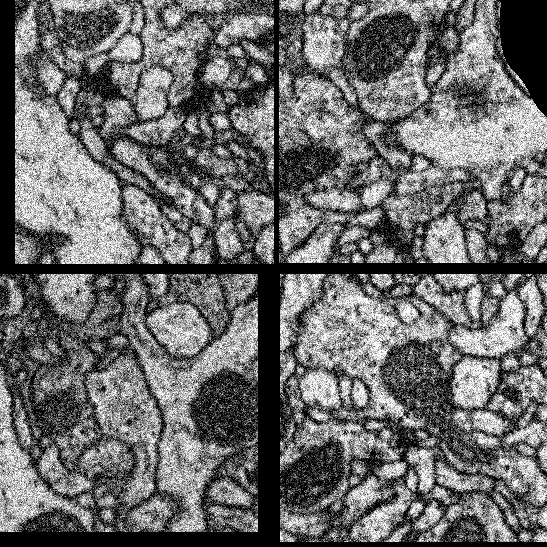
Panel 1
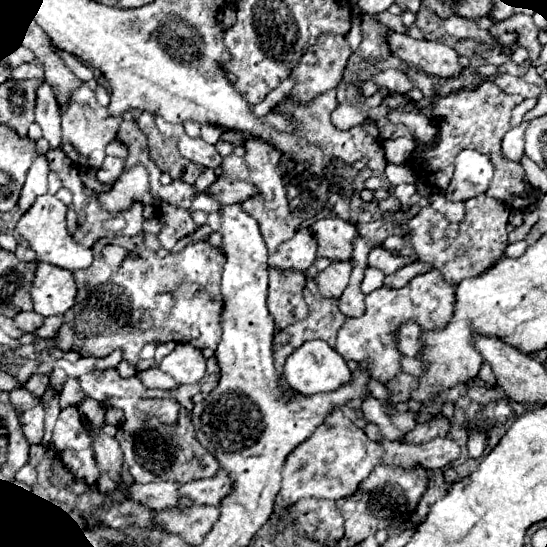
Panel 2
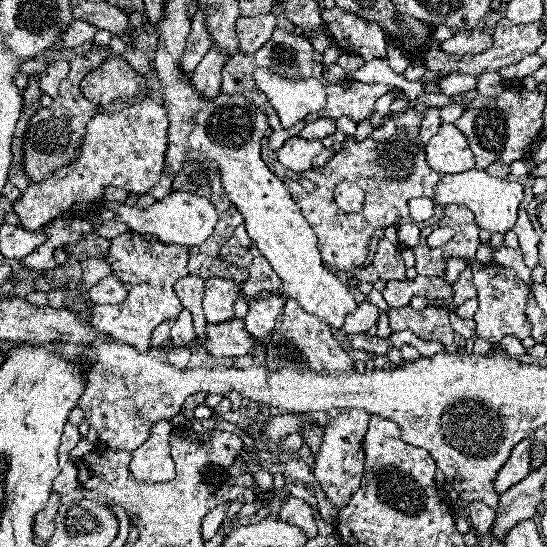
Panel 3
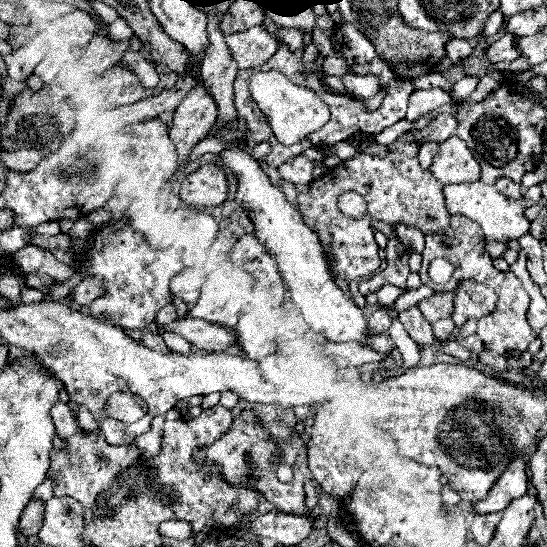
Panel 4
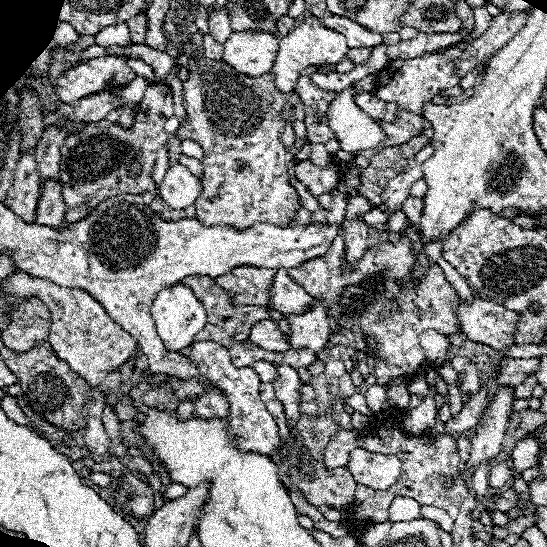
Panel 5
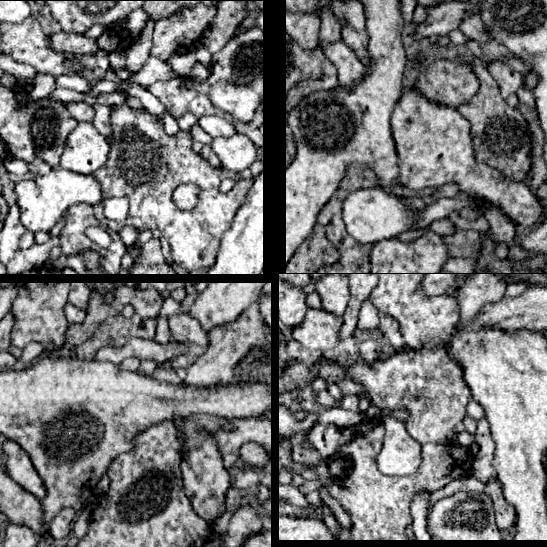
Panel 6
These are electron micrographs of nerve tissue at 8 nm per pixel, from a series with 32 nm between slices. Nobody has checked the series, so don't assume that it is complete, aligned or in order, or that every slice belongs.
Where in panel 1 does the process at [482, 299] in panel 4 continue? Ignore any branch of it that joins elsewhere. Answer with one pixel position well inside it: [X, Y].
[476, 245]

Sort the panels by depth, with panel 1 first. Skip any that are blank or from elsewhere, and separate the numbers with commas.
1, 5, 2, 6, 3, 4

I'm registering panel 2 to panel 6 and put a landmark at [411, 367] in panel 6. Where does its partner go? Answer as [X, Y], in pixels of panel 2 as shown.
[438, 255]

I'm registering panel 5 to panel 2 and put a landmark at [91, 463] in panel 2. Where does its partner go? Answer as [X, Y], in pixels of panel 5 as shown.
[79, 96]

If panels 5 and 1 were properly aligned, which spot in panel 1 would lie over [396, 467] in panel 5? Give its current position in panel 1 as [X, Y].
[164, 70]

